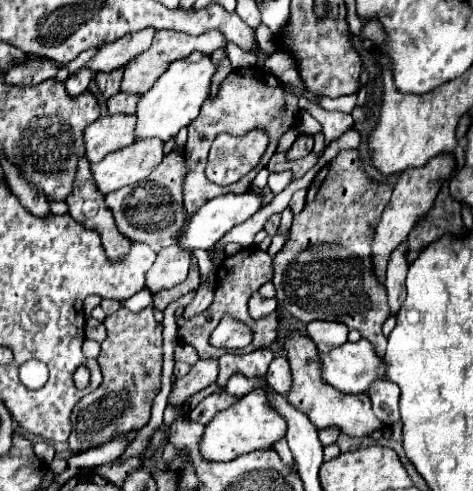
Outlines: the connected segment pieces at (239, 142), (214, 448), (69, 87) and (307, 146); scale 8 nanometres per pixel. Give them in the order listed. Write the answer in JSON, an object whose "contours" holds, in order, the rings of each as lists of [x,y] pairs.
{"contours":[[[[254,128],[250,134],[236,138],[236,136],[216,136],[216,140],[212,142],[210,148],[210,156],[208,156],[208,164],[206,164],[206,176],[210,182],[218,184],[218,186],[230,186],[234,182],[238,182],[242,176],[246,176],[250,170],[254,170],[266,150],[270,142],[270,136],[262,130],[262,128]]],[[[256,390],[240,398],[236,404],[232,404],[232,408],[218,412],[210,420],[210,424],[206,424],[202,440],[200,440],[200,454],[208,462],[228,462],[254,450],[272,448],[284,434],[286,434],[284,418],[278,416],[272,408],[268,408],[266,392]]],[[[82,68],[78,72],[78,76],[70,76],[66,80],[66,92],[68,92],[68,96],[80,96],[80,92],[86,92],[90,80],[92,80],[92,72],[86,70],[86,68]]],[[[300,136],[300,138],[292,144],[292,148],[288,150],[286,158],[288,158],[288,160],[298,160],[298,158],[308,156],[308,152],[312,152],[312,144],[314,144],[314,138],[312,138],[312,136]]]]}

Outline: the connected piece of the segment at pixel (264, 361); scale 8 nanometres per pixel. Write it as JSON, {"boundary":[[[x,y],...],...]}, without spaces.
{"boundary":[[[260,348],[256,352],[244,354],[244,374],[246,376],[266,376],[266,370],[272,358],[274,358],[274,352],[270,348]]]}

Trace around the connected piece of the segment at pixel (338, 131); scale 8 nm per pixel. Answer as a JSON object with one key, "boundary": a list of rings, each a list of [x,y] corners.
{"boundary":[[[298,97],[300,109],[307,110],[322,126],[322,133],[325,137],[325,147],[339,138],[354,124],[351,114],[337,111],[327,111],[314,102],[309,102],[304,97]]]}

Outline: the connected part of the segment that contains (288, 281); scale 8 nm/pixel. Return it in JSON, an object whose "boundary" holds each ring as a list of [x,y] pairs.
{"boundary":[[[342,150],[330,164],[326,164],[314,178],[314,182],[308,188],[308,198],[304,212],[300,212],[300,218],[292,224],[290,240],[286,242],[284,250],[280,250],[274,258],[274,286],[276,286],[276,300],[280,310],[290,312],[302,322],[312,320],[336,320],[342,318],[342,322],[348,328],[354,328],[374,344],[376,354],[382,358],[386,348],[386,336],[382,334],[382,324],[390,316],[388,312],[388,300],[386,300],[386,288],[378,282],[378,278],[372,272],[372,260],[368,254],[368,248],[374,238],[374,230],[380,222],[380,216],[384,212],[384,206],[390,200],[392,190],[386,184],[376,184],[366,178],[366,172],[360,166],[358,150]]]}

